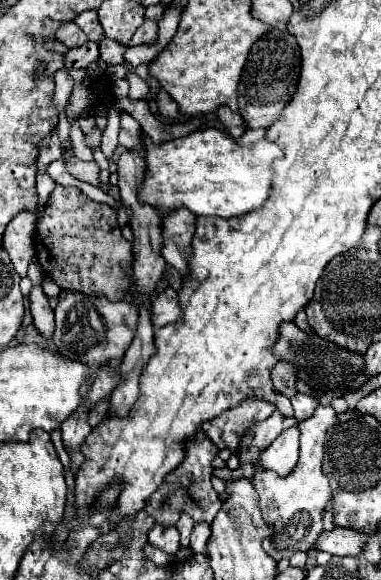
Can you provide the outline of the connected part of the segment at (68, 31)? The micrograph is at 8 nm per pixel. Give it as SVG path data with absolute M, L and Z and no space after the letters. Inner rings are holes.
M65 23L65 25L57 31L57 39L59 39L61 43L65 43L69 49L81 47L81 45L85 45L85 43L89 41L87 35L75 35L75 23Z

